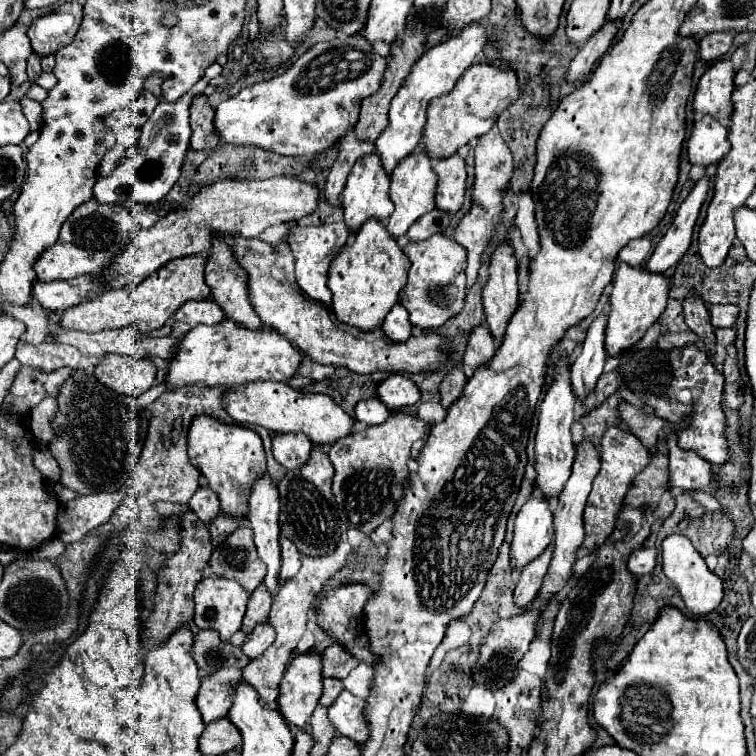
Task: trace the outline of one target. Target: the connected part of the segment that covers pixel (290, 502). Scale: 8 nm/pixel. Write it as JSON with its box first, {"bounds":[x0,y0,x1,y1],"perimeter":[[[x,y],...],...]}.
{"bounds":[277,448,341,582],"perimeter":[[[313,448],[313,456],[309,456],[309,464],[305,464],[305,468],[299,468],[297,472],[287,472],[277,486],[281,496],[279,528],[281,528],[281,536],[287,538],[287,540],[281,538],[281,570],[279,570],[281,582],[293,578],[299,572],[301,554],[311,558],[321,558],[331,554],[339,544],[341,532],[339,532],[337,502],[333,500],[333,492],[331,492],[333,476],[335,476],[335,468],[327,458],[327,454],[319,448]]]}

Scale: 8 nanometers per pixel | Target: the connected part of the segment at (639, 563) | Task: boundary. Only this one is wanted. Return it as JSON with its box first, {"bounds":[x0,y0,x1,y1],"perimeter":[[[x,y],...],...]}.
{"bounds":[629,548,655,576],"perimeter":[[[639,548],[629,556],[629,572],[633,576],[649,574],[655,568],[655,548]]]}

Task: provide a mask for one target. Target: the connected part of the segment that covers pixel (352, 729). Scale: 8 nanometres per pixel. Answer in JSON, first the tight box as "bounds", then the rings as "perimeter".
{"bounds":[329,690,369,744],"perimeter":[[[343,690],[329,708],[329,720],[339,734],[349,736],[357,744],[369,740],[369,722],[365,718],[365,700]]]}

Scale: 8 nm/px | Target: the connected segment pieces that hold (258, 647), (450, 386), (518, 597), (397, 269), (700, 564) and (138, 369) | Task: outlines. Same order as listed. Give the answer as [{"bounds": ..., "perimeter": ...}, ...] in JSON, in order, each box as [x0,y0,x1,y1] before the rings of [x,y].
[{"bounds":[241,622,275,658],"perimeter":[[[261,622],[253,628],[253,632],[247,636],[245,644],[241,646],[241,650],[249,656],[249,658],[257,658],[261,656],[269,644],[273,644],[275,640],[275,628],[269,622]]]},{"bounds":[439,368,467,410],"perimeter":[[[455,368],[455,370],[451,370],[451,372],[447,374],[447,378],[443,380],[443,384],[439,386],[441,404],[443,404],[445,410],[447,410],[455,400],[461,398],[465,384],[467,384],[467,378],[465,378],[465,374],[463,374],[461,368]]]},{"bounds":[515,546,553,608],"perimeter":[[[553,546],[545,548],[545,552],[541,556],[537,556],[537,560],[531,560],[521,570],[521,576],[519,576],[519,582],[515,588],[515,604],[517,606],[527,608],[539,596],[539,590],[543,586],[547,570],[549,570],[551,556],[553,556]]]},{"bounds":[329,218,409,330],"perimeter":[[[369,218],[355,234],[351,244],[345,244],[333,258],[329,268],[329,288],[333,292],[333,312],[337,320],[353,324],[363,330],[381,328],[381,320],[389,314],[389,308],[397,304],[399,292],[405,286],[409,270],[409,260],[399,248],[395,236],[389,234],[387,226]]]},{"bounds":[663,534,723,616],"perimeter":[[[671,534],[663,540],[663,572],[677,586],[689,612],[703,616],[713,612],[723,600],[723,580],[711,572],[705,564],[705,558],[699,556],[695,546],[685,534]]]},{"bounds":[95,354,157,396],"perimeter":[[[109,354],[97,368],[95,378],[113,392],[141,396],[155,384],[157,368],[153,362],[135,360],[131,356]]]}]

